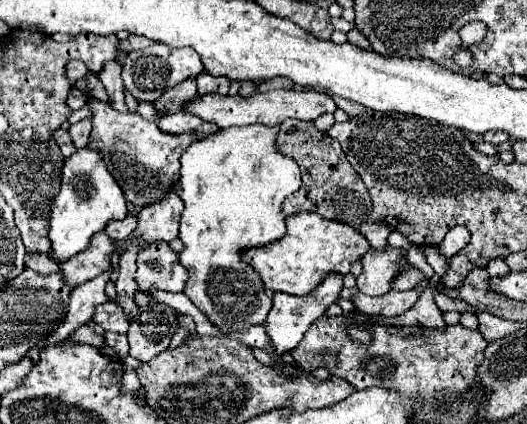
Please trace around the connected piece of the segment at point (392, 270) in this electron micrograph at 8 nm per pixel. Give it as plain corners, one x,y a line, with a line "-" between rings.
391,244
385,246
383,252
379,250
369,250
363,256
363,272
357,276
357,288
363,294
369,296
383,296
391,290
393,280
411,264
405,258
403,248
395,248

